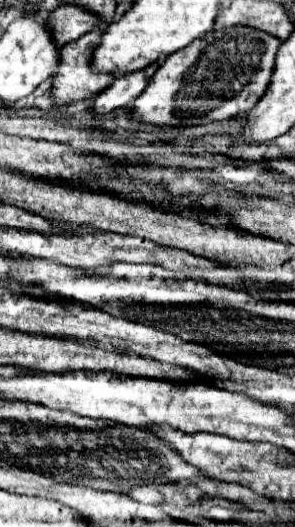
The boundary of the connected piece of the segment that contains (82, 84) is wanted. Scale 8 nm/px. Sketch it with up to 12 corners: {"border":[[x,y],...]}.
{"border":[[100,28],[60,50],[54,104],[96,96],[116,76],[94,70]]}

